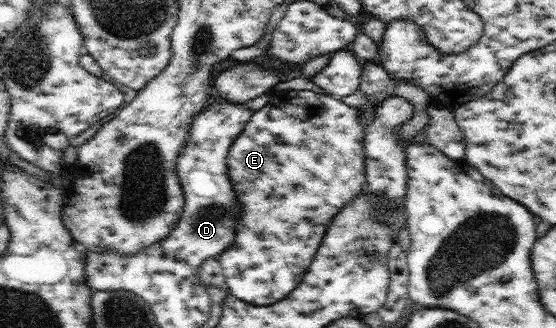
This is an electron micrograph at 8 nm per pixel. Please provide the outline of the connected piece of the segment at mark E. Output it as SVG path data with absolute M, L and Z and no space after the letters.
M285 90L281 92L274 92L272 97L269 99L269 102L265 104L260 110L257 110L252 116L241 135L233 142L231 149L229 150L229 154L227 156L227 165L229 166L229 177L231 180L231 184L233 184L233 190L237 193L237 201L241 203L241 214L239 214L239 218L237 218L237 224L235 224L235 241L233 245L230 245L229 249L226 249L225 252L221 252L219 254L218 259L221 266L224 268L223 272L226 278L226 282L229 287L229 292L236 296L238 299L244 300L252 305L257 306L269 306L270 304L275 304L280 300L283 300L290 292L293 292L293 289L301 284L303 277L305 276L305 272L309 268L311 261L313 261L313 257L317 254L317 250L321 247L323 238L325 237L325 232L327 232L327 228L331 224L331 220L337 216L338 212L341 212L343 208L345 208L345 204L349 204L349 202L353 202L361 192L363 192L363 188L366 187L366 169L365 169L365 155L364 155L364 124L361 123L360 114L357 109L354 107L348 106L345 102L341 101L338 97L334 97L331 95L315 93L313 91L296 91L296 90Z

